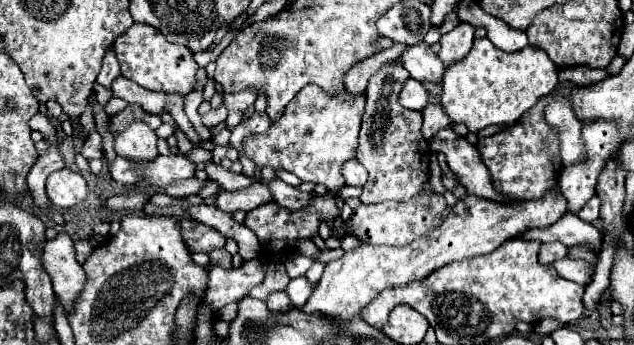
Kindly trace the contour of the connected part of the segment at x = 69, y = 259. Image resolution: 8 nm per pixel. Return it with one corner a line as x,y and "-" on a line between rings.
59,232
53,240
47,240
43,248
43,268
51,276
53,290
61,298
65,310
71,308
85,282
83,268
75,260
73,252
73,240
65,232

